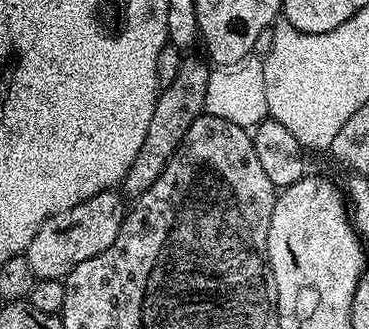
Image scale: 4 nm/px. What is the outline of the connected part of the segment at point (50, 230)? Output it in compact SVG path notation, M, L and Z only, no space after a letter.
M102 190L97 196L65 212L57 212L57 216L39 223L37 232L33 240L29 240L25 251L29 268L33 268L36 279L62 280L69 272L73 272L73 268L77 268L77 264L105 252L105 248L109 248L109 244L117 240L117 232L123 224L124 215L125 199L122 193Z

